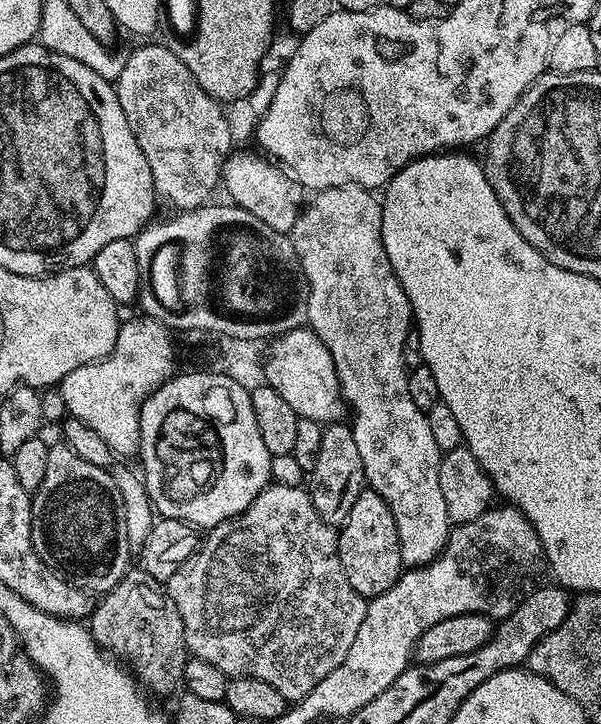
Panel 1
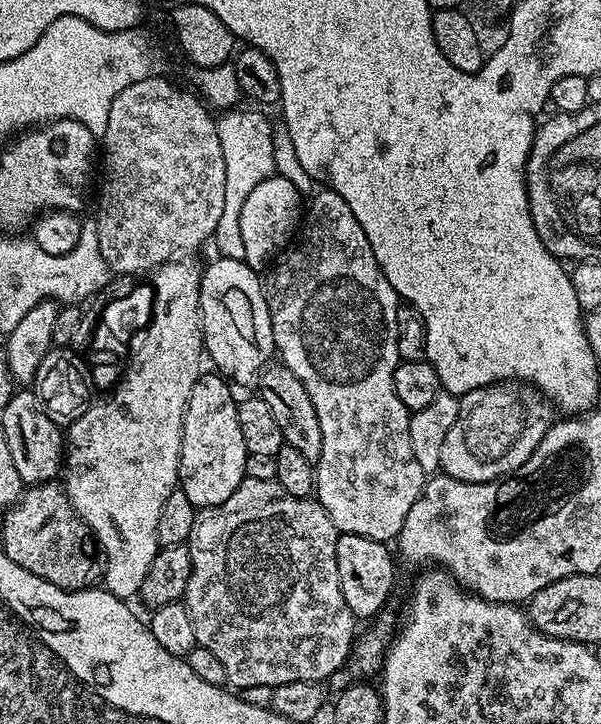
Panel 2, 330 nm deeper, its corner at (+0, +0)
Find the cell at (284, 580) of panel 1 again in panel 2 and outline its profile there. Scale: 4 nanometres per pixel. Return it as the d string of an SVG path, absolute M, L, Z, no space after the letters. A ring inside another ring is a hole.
M245 478L226 498L226 502L204 506L196 513L194 530L188 539L188 553L192 569L190 582L184 591L183 605L188 609L190 622L194 622L194 638L197 645L206 650L211 650L222 661L226 669L228 684L233 689L239 690L246 686L270 686L277 688L282 682L310 682L311 680L327 681L327 676L332 676L343 664L349 663L354 637L357 635L357 617L353 616L350 606L346 606L346 598L342 598L342 582L338 582L338 558L336 557L336 537L338 533L334 522L330 522L330 514L320 505L319 500L309 498L294 498L294 494L286 494L282 486L275 480L250 480Z

